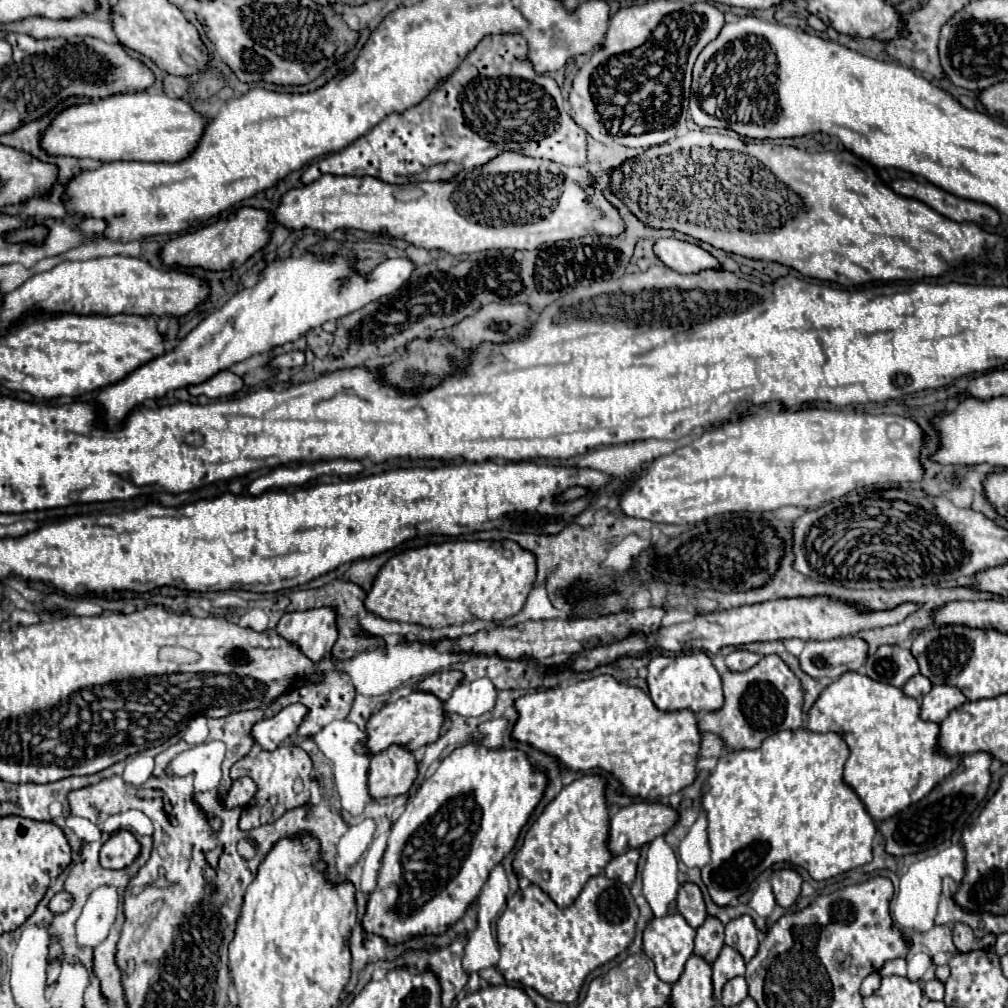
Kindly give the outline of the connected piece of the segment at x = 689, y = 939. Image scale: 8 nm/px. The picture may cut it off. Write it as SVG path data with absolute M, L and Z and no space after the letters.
M668 913L664 917L652 917L644 929L644 953L654 961L656 975L674 983L684 963L694 951L696 931L686 923L680 913Z

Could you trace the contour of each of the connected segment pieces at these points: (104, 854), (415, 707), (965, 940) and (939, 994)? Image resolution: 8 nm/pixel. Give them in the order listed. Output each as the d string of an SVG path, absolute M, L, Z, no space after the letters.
M120 829L112 833L110 839L102 845L100 865L104 869L122 869L130 865L138 857L138 853L140 853L140 843L136 841L136 837L130 831Z
M412 691L406 697L400 697L394 703L386 703L380 711L376 711L368 725L366 725L366 733L368 733L368 749L370 753L380 753L384 749L388 749L392 743L404 745L410 751L416 751L422 745L434 743L440 737L442 725L446 721L446 713L444 713L444 703L438 697L432 697L432 693L420 693L420 691Z
M954 923L952 937L954 937L954 945L960 953L968 953L976 945L976 937L974 937L972 929L966 923Z
M938 979L926 981L926 983L924 983L924 995L926 995L928 999L942 1001L942 999L944 999L944 983L938 981Z

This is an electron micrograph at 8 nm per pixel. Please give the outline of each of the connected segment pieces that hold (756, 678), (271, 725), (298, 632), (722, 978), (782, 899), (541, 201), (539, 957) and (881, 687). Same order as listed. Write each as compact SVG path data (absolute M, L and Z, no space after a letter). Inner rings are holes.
M764 655L744 673L726 671L722 675L724 705L718 711L698 713L700 731L712 731L726 739L726 749L756 749L760 743L778 733L778 729L798 729L804 725L804 689L800 679L778 655Z
M302 703L288 705L274 717L256 723L252 729L252 737L262 749L274 751L278 745L288 741L290 735L296 733L296 729L300 727L300 723L304 721L306 715L308 715L306 705L302 705Z
M318 607L284 613L276 633L298 645L306 657L320 663L328 657L338 639L336 611L332 607Z
M730 945L722 947L722 951L716 957L716 961L712 963L712 967L714 967L714 995L716 995L716 999L722 997L720 993L722 993L722 987L726 981L730 981L738 975L744 975L744 971L746 971L744 959Z
M778 869L770 875L770 883L774 889L776 903L788 909L800 895L800 885L802 877L794 869Z
M500 153L500 157L494 157L492 161L488 161L488 165L458 173L450 181L434 181L434 183L414 181L406 185L392 185L368 175L366 177L324 175L310 185L286 191L276 211L272 211L272 223L278 223L290 231L300 231L304 227L310 227L322 233L330 233L336 229L362 229L368 233L388 233L396 239L404 239L410 245L422 249L442 249L452 255L478 253L486 249L532 251L542 243L578 239L598 233L618 235L624 229L618 209L614 209L604 199L602 191L594 185L586 169L566 167L538 157L524 157L522 153ZM412 191L416 193L412 199L404 197Z
M604 875L592 877L584 885L578 899L564 909L560 909L538 885L522 887L508 899L504 913L496 921L496 939L500 943L500 961L496 967L506 977L506 981L520 983L522 987L532 987L540 995L558 1003L574 1003L586 975L628 949L634 939L636 915L638 907L628 885L622 881L612 881Z
M854 671L844 673L838 681L834 681L820 693L818 701L812 705L808 713L806 729L814 733L838 731L844 735L850 747L850 757L844 769L844 781L858 793L858 797L862 799L862 803L866 805L874 821L886 821L888 817L894 817L896 813L912 805L914 789L916 789L916 801L924 799L960 763L960 757L950 757L940 751L938 747L940 725L920 719L920 705L914 697L904 695L902 689L898 687L872 681L870 677L854 673Z

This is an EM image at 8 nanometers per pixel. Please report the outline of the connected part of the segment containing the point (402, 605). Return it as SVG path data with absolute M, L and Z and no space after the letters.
M444 541L406 549L380 569L366 597L366 609L388 621L418 623L432 629L468 621L502 621L516 615L534 587L536 557L518 543L504 541Z

